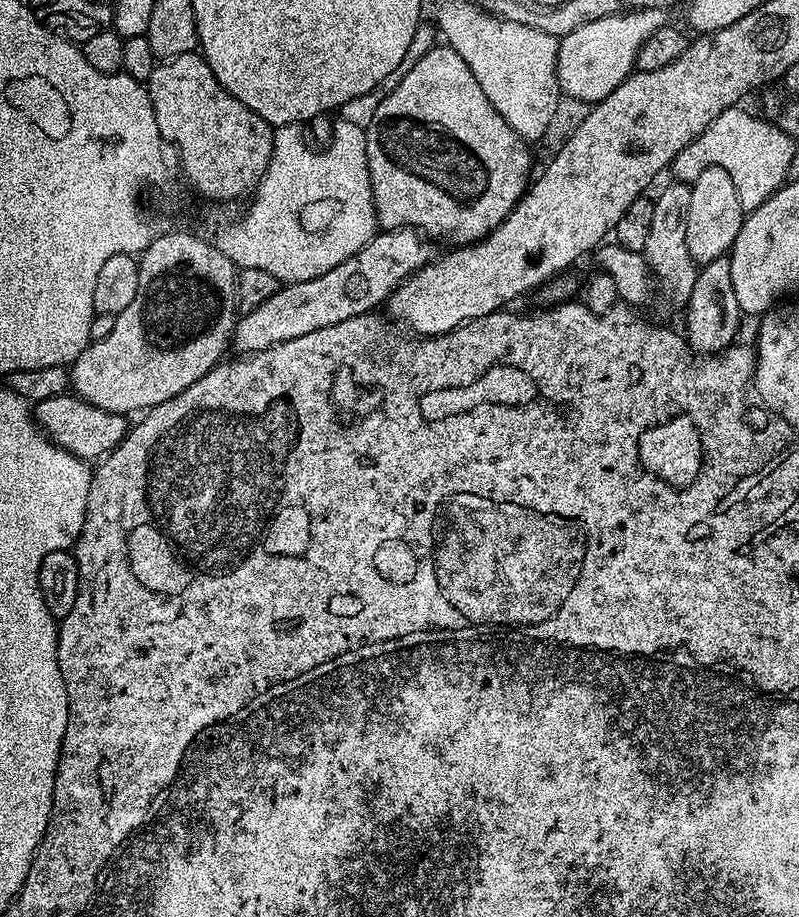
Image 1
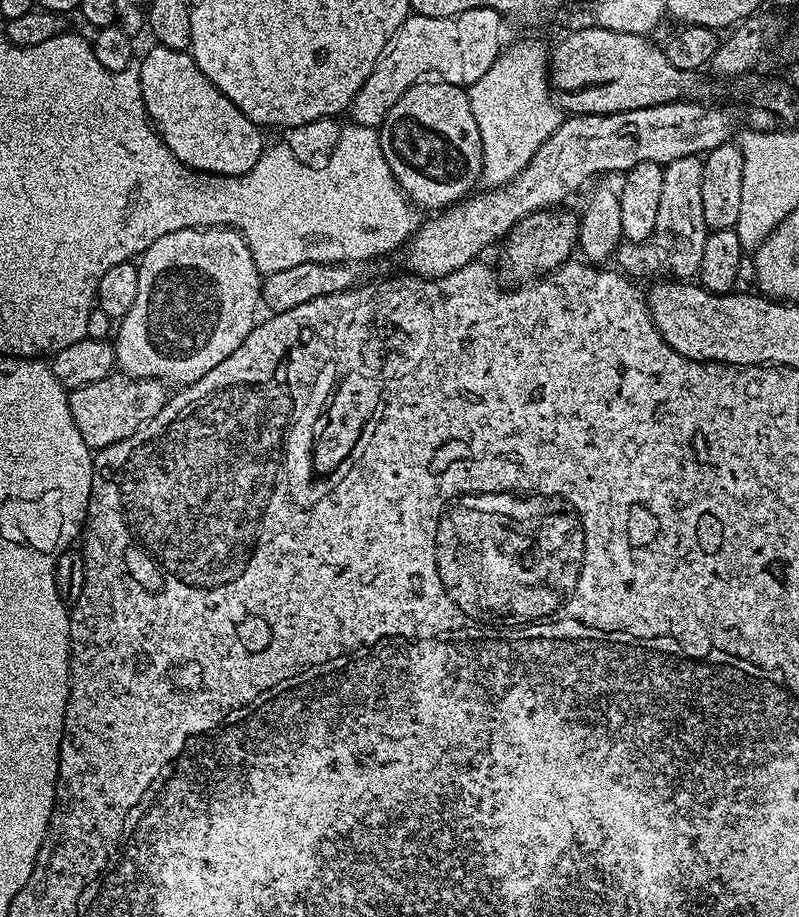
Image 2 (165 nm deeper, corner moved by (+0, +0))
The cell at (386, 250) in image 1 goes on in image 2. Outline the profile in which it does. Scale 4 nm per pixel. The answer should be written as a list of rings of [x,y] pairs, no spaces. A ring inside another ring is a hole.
[[[675,100],[669,104],[656,104],[653,108],[639,108],[638,110],[626,110],[625,112],[615,112],[614,114],[590,114],[589,116],[581,116],[579,114],[568,114],[560,121],[560,125],[554,130],[554,134],[550,134],[550,138],[546,138],[546,142],[542,142],[542,146],[538,146],[534,156],[530,158],[530,162],[526,162],[526,166],[518,175],[511,177],[501,188],[496,188],[493,192],[484,192],[481,196],[473,195],[471,198],[465,199],[463,202],[457,203],[455,206],[447,207],[439,213],[437,220],[425,219],[420,227],[416,229],[414,235],[409,236],[406,243],[403,245],[402,253],[404,252],[404,264],[408,267],[407,271],[413,276],[420,276],[423,280],[437,280],[446,274],[454,274],[454,270],[462,270],[462,266],[473,263],[495,240],[503,241],[508,233],[520,223],[520,220],[528,216],[531,212],[541,212],[543,210],[553,209],[556,204],[566,199],[567,196],[572,196],[595,172],[617,172],[623,174],[630,171],[634,166],[638,166],[642,162],[649,160],[658,165],[666,165],[674,162],[674,158],[686,158],[687,156],[700,156],[707,154],[710,150],[714,150],[718,146],[729,143],[733,139],[732,136],[732,116],[724,108],[719,108],[721,105],[716,102],[701,102],[699,100]]]

